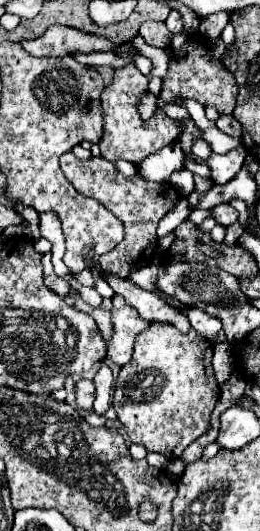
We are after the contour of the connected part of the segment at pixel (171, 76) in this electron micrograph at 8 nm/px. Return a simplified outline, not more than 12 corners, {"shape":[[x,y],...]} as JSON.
{"shape":[[189,40],[163,80],[165,104],[193,98],[231,114],[237,86],[203,42]]}

